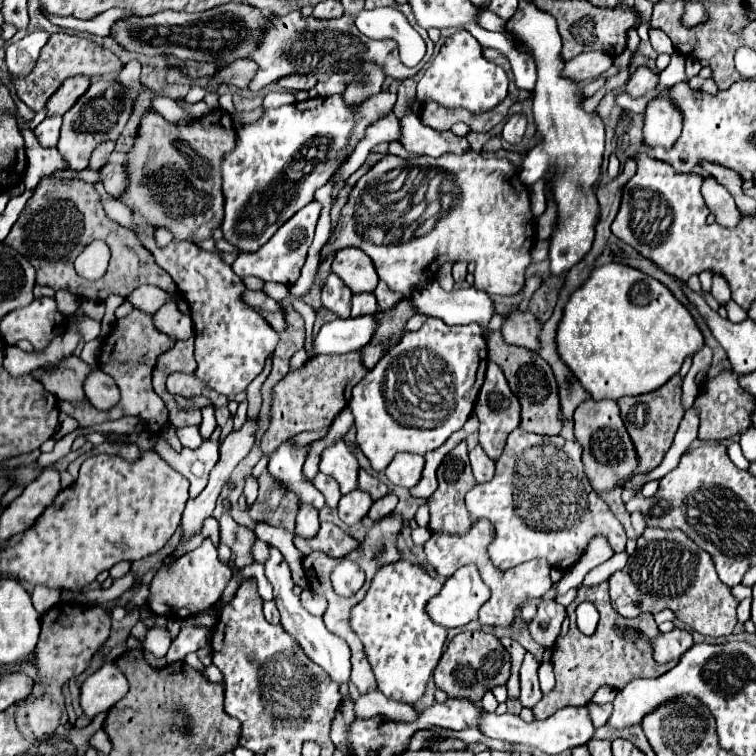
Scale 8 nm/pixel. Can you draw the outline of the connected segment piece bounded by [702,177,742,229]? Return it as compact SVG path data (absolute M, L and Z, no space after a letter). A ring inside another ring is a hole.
M708 177L702 185L702 195L704 195L704 201L710 209L710 213L716 217L716 221L722 225L722 227L736 227L742 219L736 203L734 203L734 197L728 193L726 187L722 187L714 177Z

